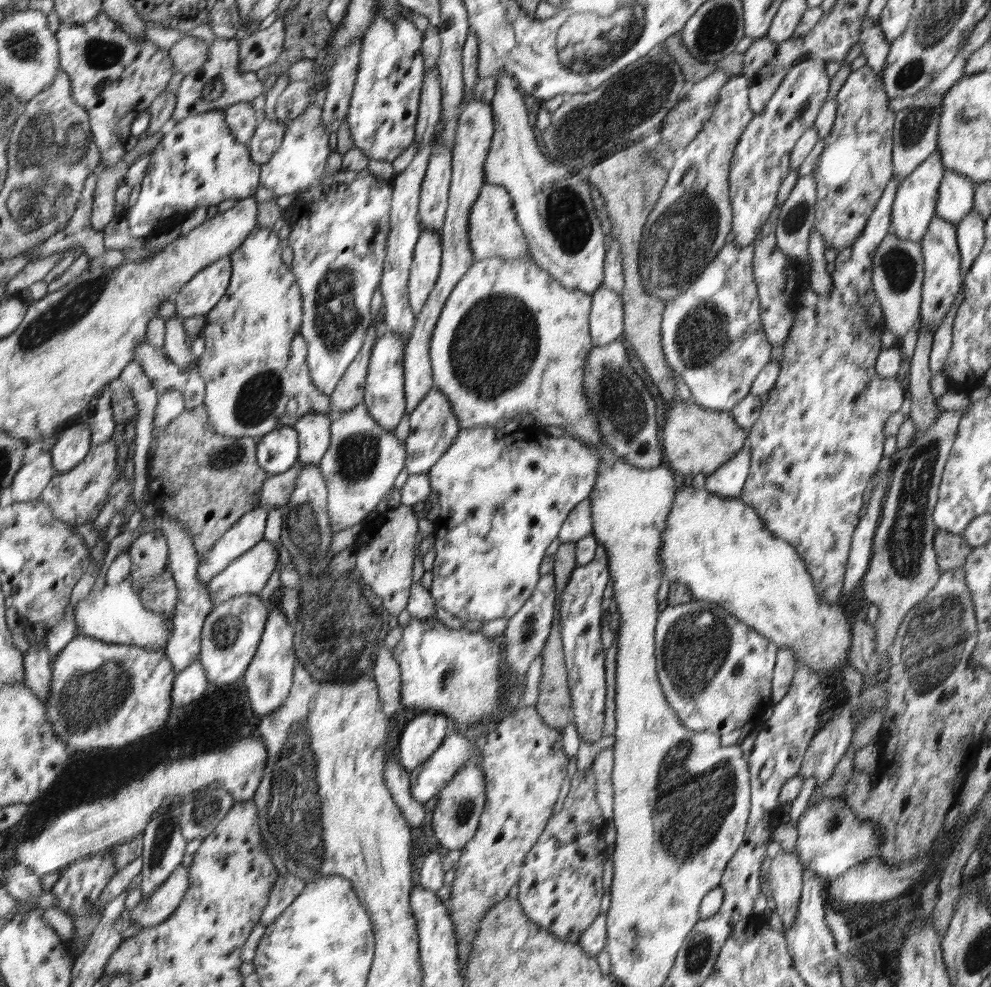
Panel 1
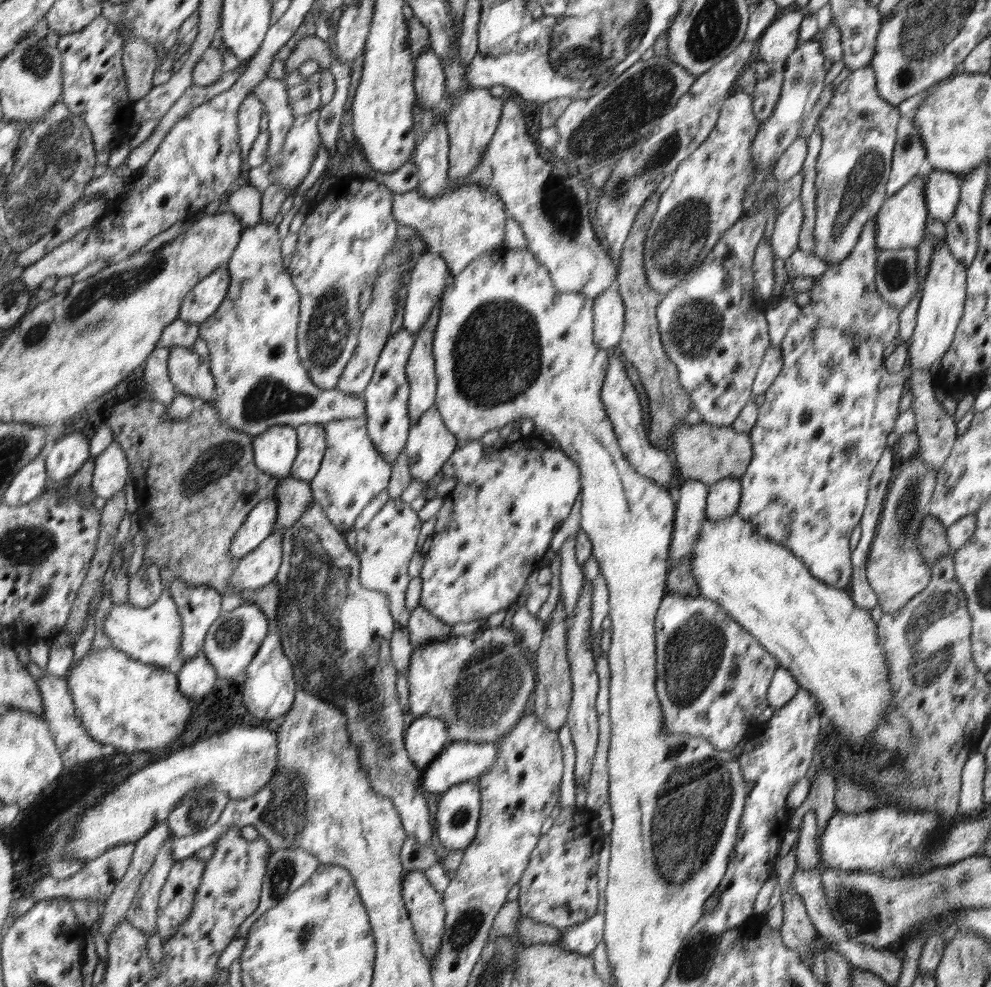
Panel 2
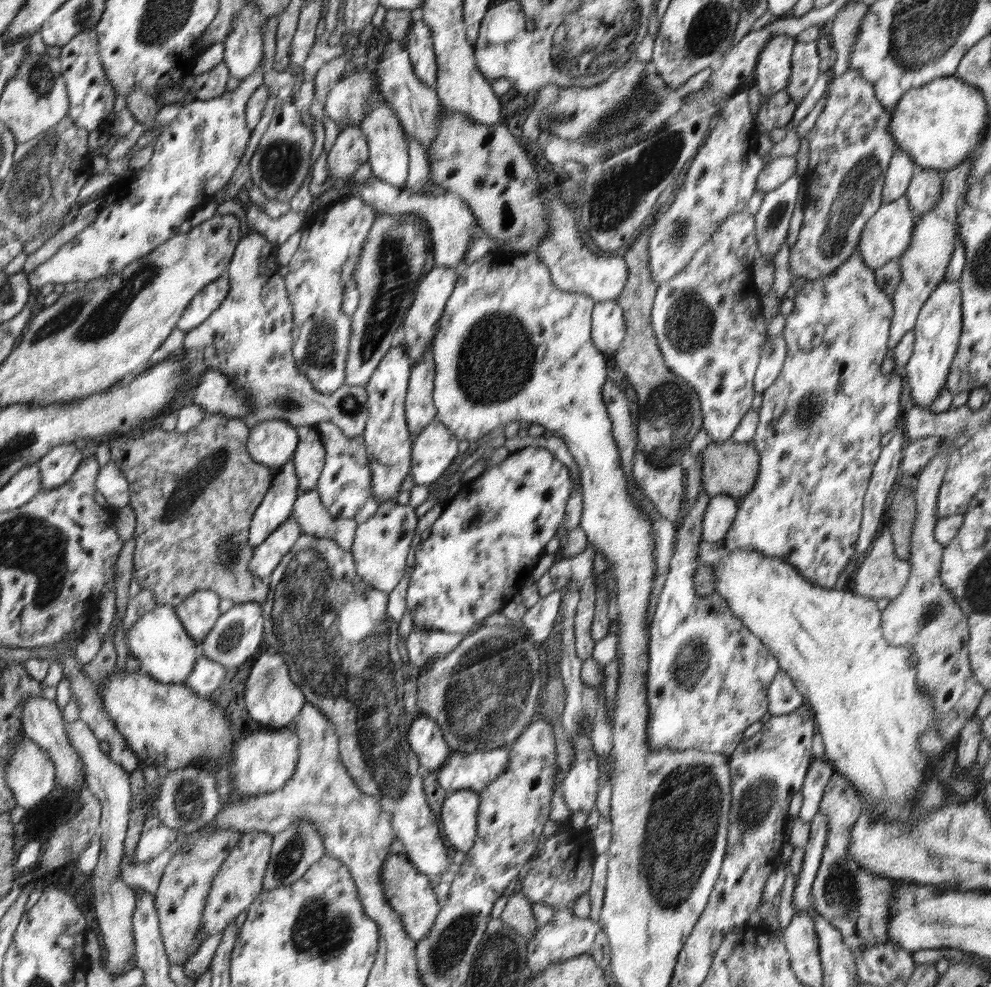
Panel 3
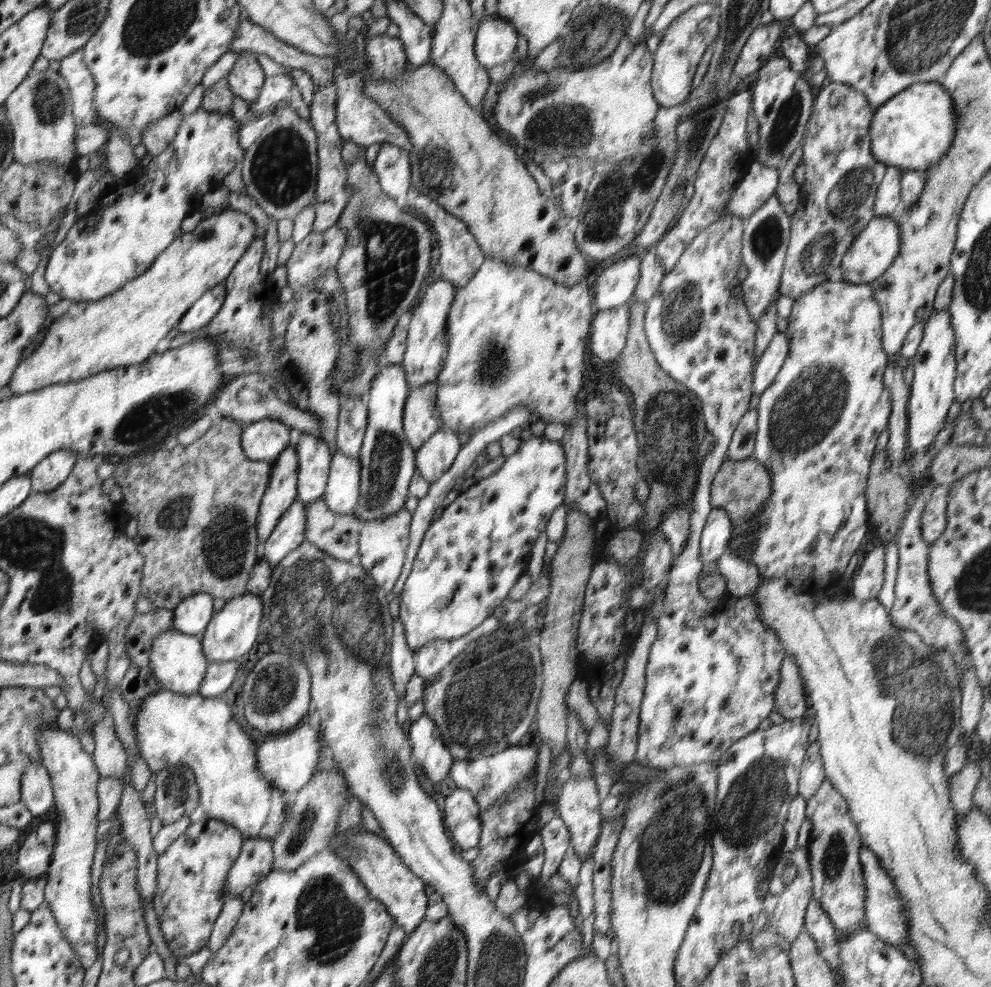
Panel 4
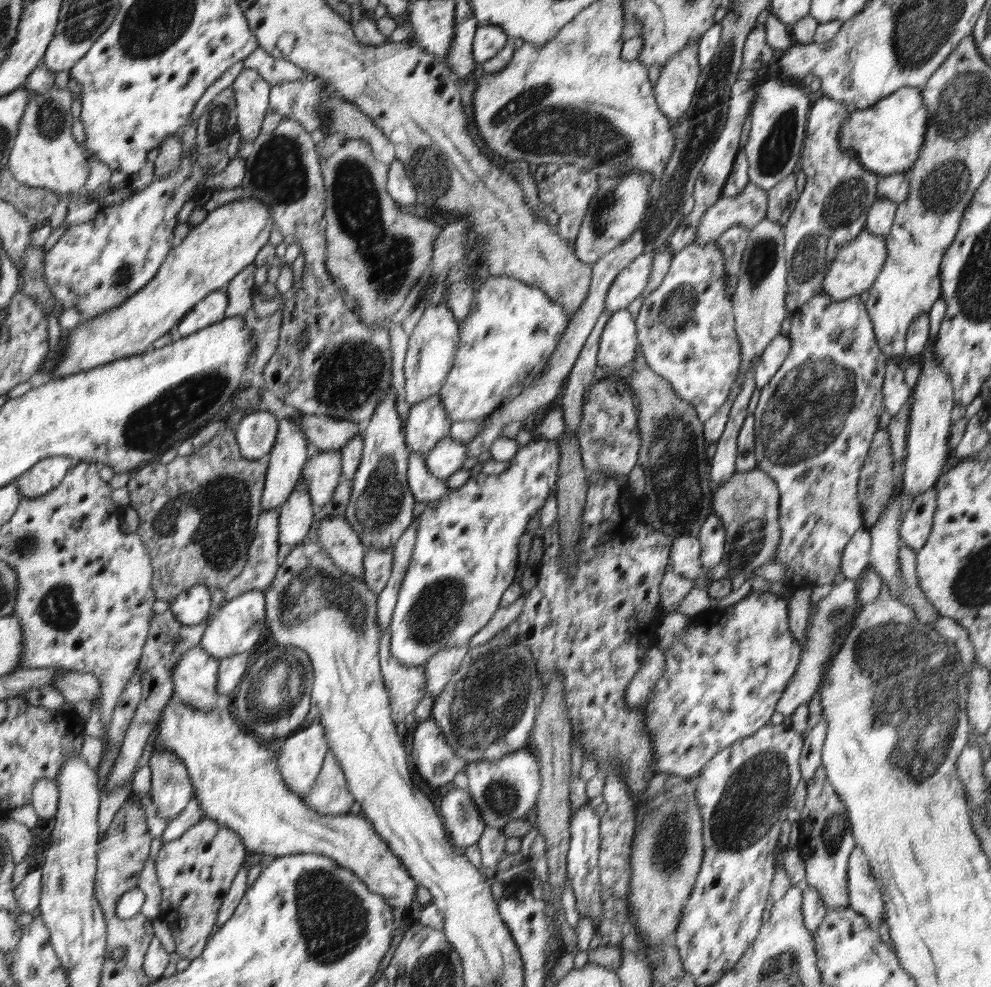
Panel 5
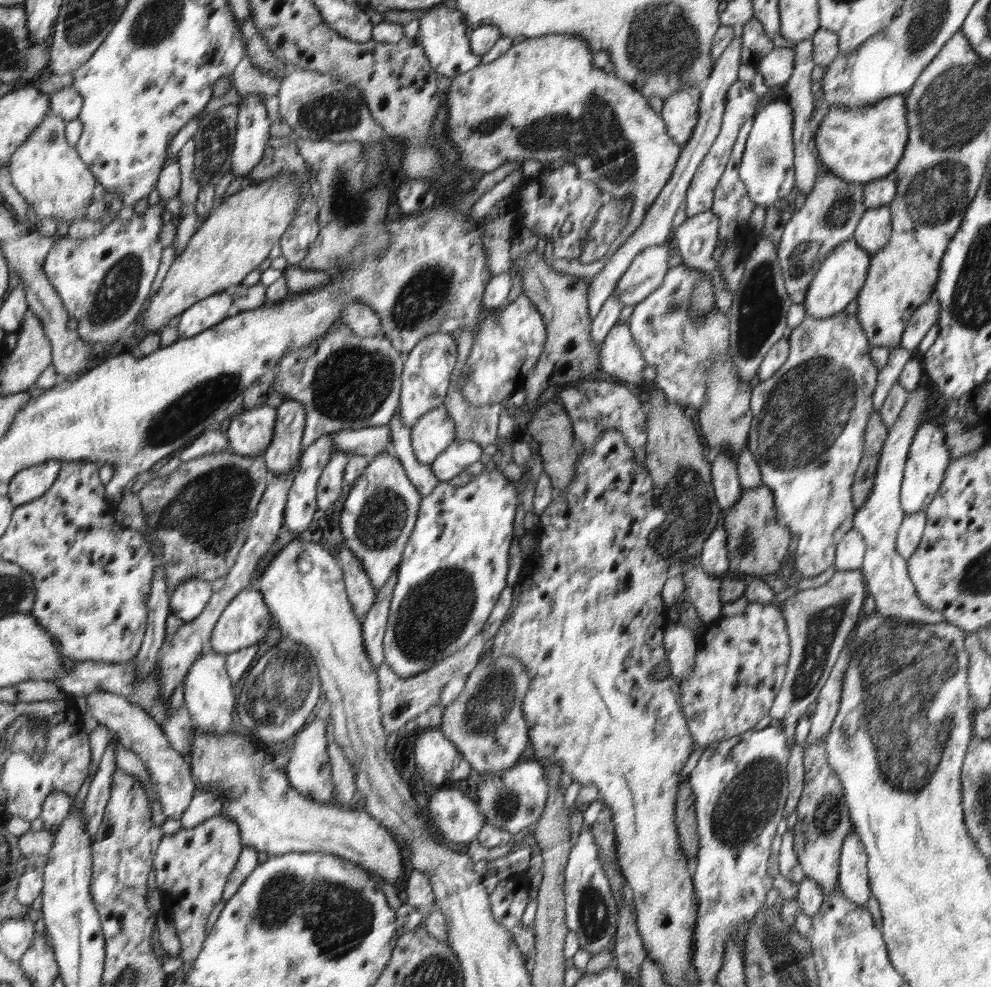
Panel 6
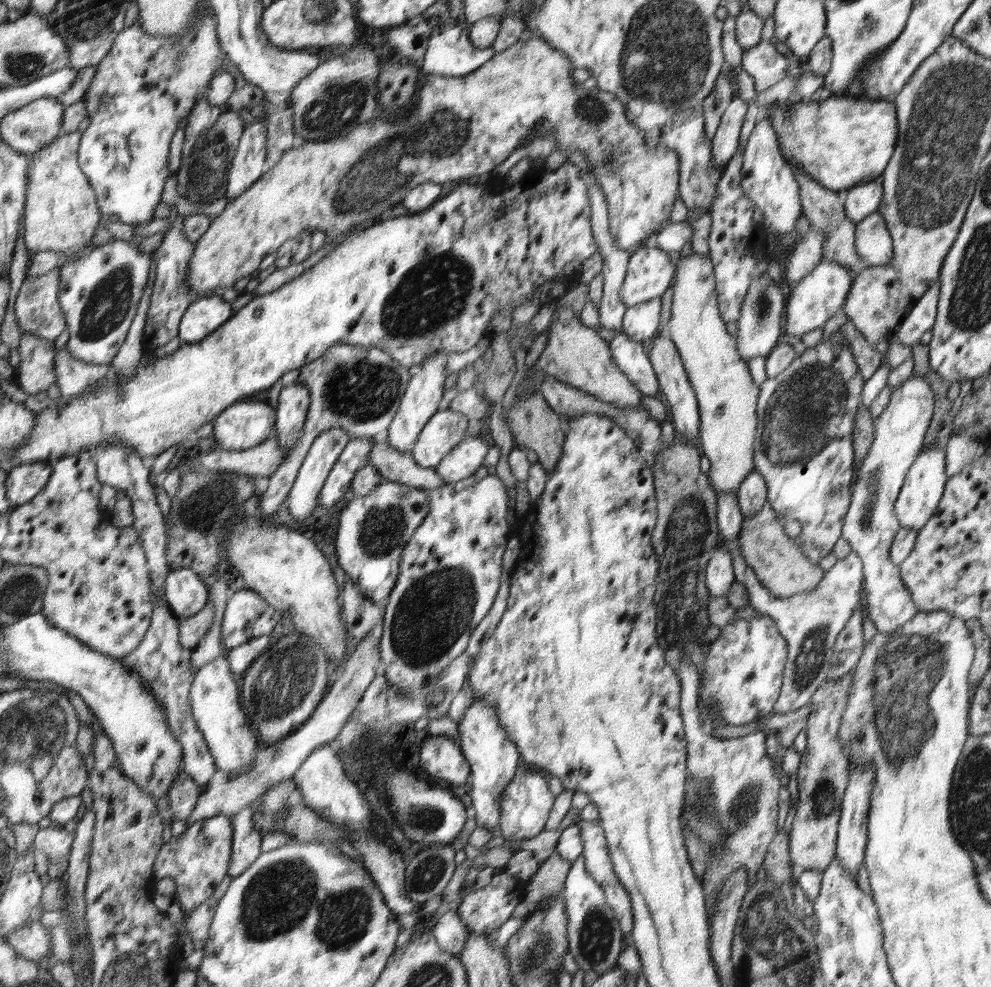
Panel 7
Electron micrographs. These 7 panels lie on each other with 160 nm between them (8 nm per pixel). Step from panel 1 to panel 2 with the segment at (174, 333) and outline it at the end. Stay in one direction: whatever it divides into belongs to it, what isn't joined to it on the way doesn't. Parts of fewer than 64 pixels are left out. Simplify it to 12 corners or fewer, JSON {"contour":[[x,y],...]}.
{"contour":[[169,349],[167,369],[177,392],[212,404],[215,380],[190,349]]}

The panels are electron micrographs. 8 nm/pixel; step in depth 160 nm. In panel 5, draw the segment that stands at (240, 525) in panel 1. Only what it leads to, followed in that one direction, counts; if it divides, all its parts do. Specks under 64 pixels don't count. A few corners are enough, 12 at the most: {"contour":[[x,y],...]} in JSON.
{"contour":[[294,419],[280,420],[268,454],[264,511],[287,502],[311,449]]}

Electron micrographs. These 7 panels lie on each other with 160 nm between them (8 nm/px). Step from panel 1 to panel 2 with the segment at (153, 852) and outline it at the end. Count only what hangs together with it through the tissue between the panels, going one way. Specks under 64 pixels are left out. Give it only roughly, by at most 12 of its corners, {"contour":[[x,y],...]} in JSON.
{"contour":[[169,834],[141,880],[127,921],[153,939],[159,894],[173,867]]}

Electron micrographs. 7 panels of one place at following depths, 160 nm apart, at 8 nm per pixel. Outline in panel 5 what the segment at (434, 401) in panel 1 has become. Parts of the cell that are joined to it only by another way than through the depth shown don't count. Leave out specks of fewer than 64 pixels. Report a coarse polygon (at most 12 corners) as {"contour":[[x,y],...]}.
{"contour":[[443,438],[425,458],[428,470],[447,479],[462,469],[467,445]]}

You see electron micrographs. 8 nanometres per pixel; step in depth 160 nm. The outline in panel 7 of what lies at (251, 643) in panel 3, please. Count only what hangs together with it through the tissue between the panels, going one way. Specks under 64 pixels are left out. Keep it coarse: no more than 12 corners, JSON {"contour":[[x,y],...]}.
{"contour":[[234,592],[223,650],[274,632],[280,610],[259,592]]}

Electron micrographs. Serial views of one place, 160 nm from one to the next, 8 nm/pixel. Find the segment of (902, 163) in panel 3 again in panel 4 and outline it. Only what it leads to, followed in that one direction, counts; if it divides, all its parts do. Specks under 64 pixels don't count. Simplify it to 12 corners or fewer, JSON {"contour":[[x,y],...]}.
{"contour":[[887,165],[878,185],[874,216],[900,210],[903,172]]}

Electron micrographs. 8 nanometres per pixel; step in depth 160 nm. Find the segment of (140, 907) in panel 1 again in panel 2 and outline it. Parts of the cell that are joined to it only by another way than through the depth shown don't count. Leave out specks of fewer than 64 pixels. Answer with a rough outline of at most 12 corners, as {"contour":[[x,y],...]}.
{"contour":[[173,862],[156,926],[172,938],[191,916],[206,863]]}

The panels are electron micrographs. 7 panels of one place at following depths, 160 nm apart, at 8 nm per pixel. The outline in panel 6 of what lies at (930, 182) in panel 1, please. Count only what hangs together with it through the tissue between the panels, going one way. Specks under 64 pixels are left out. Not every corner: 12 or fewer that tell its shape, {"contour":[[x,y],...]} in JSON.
{"contour":[[853,238],[827,254],[804,297],[805,316],[844,310],[872,254]]}

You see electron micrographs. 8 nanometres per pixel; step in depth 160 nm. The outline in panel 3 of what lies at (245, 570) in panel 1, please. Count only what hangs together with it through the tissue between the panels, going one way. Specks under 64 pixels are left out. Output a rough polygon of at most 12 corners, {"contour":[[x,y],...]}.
{"contour":[[284,521],[255,548],[250,570],[270,577],[299,541],[299,522]]}

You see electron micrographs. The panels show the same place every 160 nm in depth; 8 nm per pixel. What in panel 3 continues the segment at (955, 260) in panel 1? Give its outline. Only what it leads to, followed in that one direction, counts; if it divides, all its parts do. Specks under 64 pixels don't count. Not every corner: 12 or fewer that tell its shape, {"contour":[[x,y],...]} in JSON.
{"contour":[[945,280],[915,322],[902,369],[916,406],[947,383],[962,328],[959,280]]}

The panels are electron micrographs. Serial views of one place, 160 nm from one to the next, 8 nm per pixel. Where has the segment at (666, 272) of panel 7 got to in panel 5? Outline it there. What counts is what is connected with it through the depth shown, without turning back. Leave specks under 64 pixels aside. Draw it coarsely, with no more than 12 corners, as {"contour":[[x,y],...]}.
{"contour":[[646,250],[620,272],[605,310],[626,309],[644,292],[653,255]]}

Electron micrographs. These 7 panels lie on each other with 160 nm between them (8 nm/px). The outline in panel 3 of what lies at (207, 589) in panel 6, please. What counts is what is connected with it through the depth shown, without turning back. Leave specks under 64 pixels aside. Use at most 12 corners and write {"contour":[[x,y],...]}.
{"contour":[[201,589],[175,608],[196,644],[221,617],[216,591]]}

